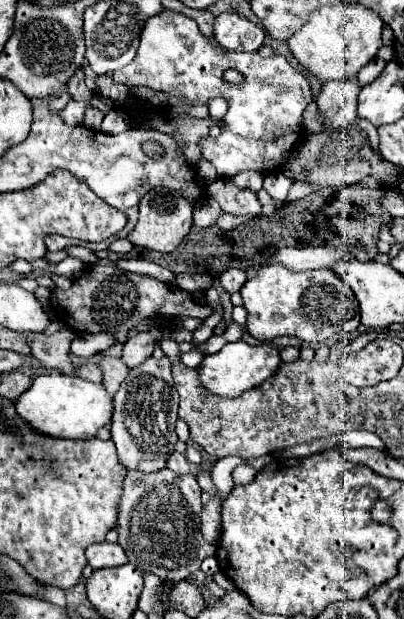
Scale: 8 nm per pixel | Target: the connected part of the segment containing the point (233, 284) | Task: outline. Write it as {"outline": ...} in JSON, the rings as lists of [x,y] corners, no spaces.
{"outline":[[[229,268],[223,274],[219,274],[219,282],[225,292],[233,294],[233,292],[239,292],[241,286],[247,282],[247,274],[239,268]]]}

